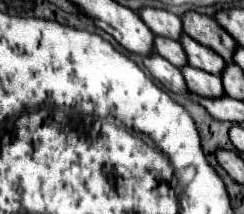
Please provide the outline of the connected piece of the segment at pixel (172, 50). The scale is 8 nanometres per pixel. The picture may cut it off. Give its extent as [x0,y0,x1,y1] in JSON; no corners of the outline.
[157,37,187,67]

